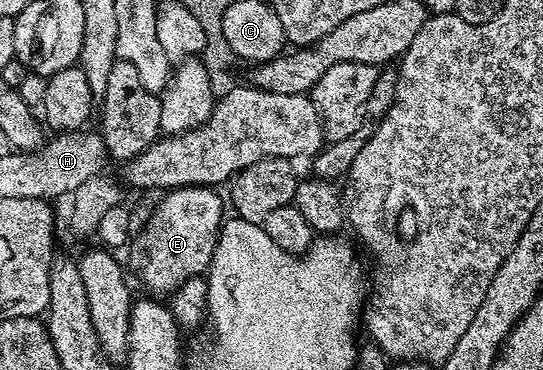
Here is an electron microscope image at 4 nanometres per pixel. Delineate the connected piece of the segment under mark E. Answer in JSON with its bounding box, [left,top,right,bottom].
[128,185,224,298]

